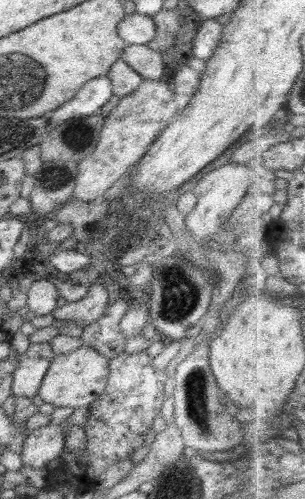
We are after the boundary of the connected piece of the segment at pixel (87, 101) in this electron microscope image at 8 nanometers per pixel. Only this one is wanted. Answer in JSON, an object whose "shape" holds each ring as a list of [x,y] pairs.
{"shape":[[[108,75],[99,76],[95,79],[87,81],[77,94],[71,100],[64,102],[57,110],[49,111],[45,117],[49,119],[51,128],[73,118],[83,117],[85,115],[94,115],[98,112],[105,103],[113,96],[113,89],[111,89],[111,79]]]}

